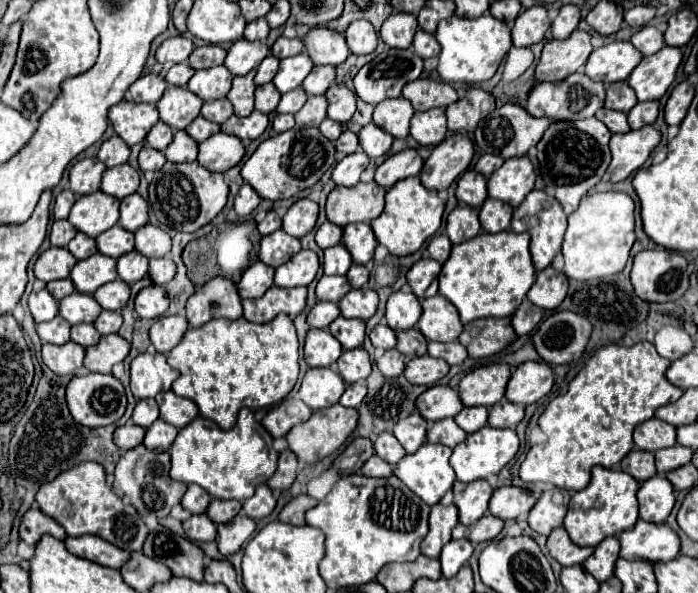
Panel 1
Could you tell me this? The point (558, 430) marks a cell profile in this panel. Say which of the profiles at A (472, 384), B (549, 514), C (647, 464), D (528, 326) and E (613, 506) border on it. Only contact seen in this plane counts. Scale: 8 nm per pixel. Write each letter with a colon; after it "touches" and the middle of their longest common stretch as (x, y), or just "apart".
A: apart
B: touches (565, 489)
C: touches (624, 457)
D: apart
E: touches (591, 475)

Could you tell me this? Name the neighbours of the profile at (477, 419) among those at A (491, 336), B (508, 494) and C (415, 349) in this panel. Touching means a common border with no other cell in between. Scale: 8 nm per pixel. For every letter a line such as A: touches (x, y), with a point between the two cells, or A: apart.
A: apart
B: apart
C: apart

